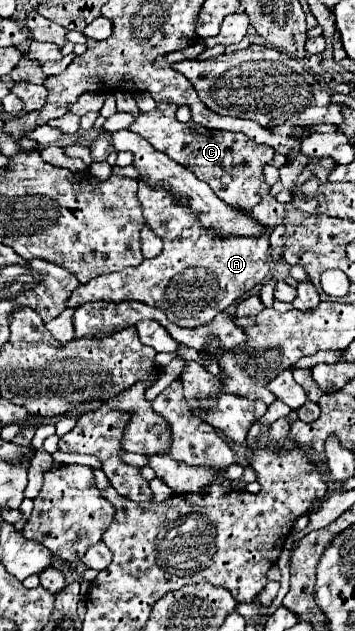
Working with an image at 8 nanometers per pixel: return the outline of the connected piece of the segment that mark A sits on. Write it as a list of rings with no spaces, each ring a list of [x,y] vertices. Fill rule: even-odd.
[[[143,179],[139,181],[137,199],[141,203],[145,221],[155,235],[161,237],[163,251],[153,259],[145,259],[139,267],[127,267],[123,271],[97,277],[87,285],[79,285],[67,299],[69,309],[77,309],[89,301],[139,301],[161,309],[167,319],[179,327],[199,327],[211,323],[217,313],[239,301],[247,291],[267,277],[269,227],[265,227],[259,237],[221,237],[219,233],[201,227],[197,215],[193,215],[189,207],[177,203],[167,187],[151,187]],[[169,295],[193,297],[171,299]]]

